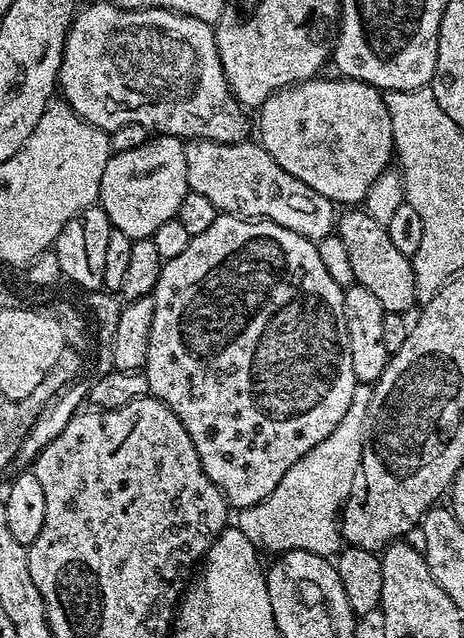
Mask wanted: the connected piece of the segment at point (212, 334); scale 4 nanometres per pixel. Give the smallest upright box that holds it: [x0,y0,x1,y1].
[144,214,359,509]

